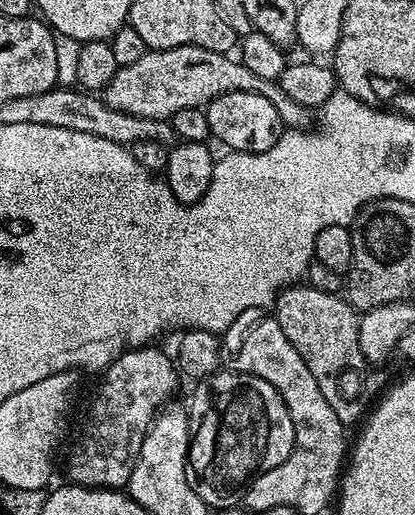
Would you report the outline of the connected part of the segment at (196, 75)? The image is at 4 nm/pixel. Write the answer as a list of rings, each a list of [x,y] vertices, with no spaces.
[[[200,46],[148,50],[141,60],[119,67],[113,80],[109,80],[109,84],[101,91],[101,99],[109,108],[128,113],[129,116],[170,120],[173,112],[180,108],[206,107],[217,96],[240,90],[265,96],[277,108],[284,127],[304,129],[308,125],[308,109],[285,96],[278,81],[261,80],[261,76],[245,68],[243,61],[231,57],[230,53],[209,52],[209,48]]]

